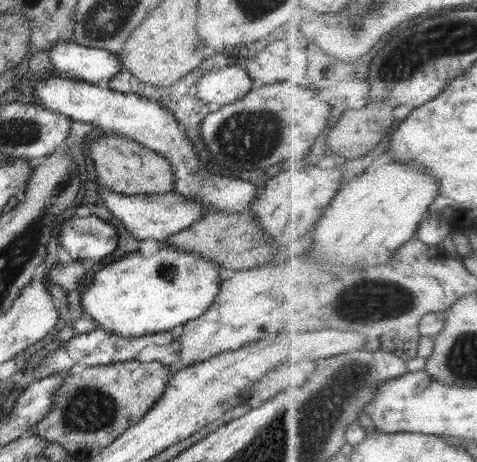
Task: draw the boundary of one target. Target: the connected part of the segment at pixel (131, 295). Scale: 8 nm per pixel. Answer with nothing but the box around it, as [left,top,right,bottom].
[80,245,220,338]

